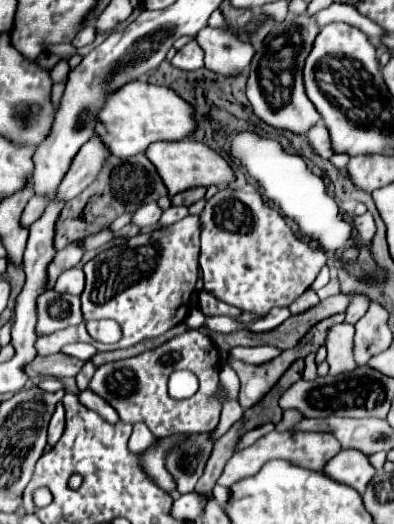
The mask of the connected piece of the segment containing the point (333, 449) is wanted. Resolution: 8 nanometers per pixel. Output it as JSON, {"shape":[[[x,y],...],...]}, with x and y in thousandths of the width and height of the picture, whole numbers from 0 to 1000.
{"shape":[[[683,824],[673,836],[657,836],[642,851],[632,851],[627,859],[602,863],[571,889],[566,905],[556,908],[551,924],[581,931],[586,924],[596,924],[612,912],[642,908],[662,897],[662,889],[683,878],[728,878],[744,882],[749,889],[764,893],[784,893],[784,897],[815,897],[825,889],[825,882],[835,874],[845,874],[855,863],[865,859],[865,851],[855,847],[855,840],[840,828],[810,828],[810,824],[754,824],[754,828],[734,828],[734,824]]]}

